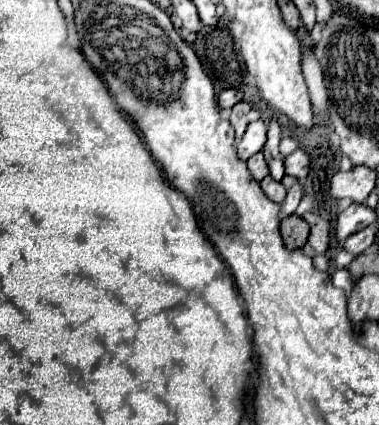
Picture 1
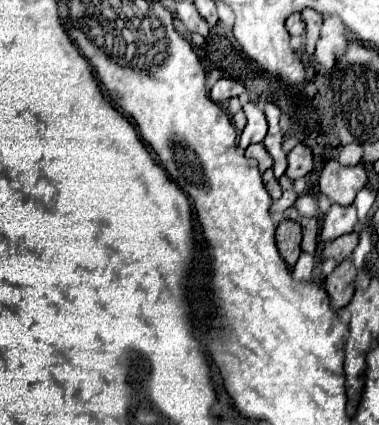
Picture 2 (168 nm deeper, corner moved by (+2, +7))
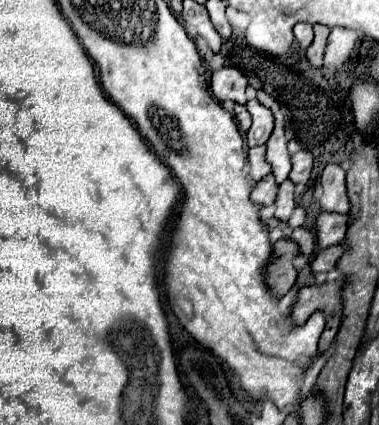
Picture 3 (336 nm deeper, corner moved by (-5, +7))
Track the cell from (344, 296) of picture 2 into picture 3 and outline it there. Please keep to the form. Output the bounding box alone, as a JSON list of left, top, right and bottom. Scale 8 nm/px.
[291,278,347,354]

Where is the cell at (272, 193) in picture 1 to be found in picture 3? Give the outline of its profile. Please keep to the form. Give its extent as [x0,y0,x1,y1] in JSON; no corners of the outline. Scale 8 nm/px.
[251,174,277,206]

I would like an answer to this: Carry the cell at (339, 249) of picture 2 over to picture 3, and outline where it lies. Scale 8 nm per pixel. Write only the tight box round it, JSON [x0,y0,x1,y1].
[311,244,347,272]

